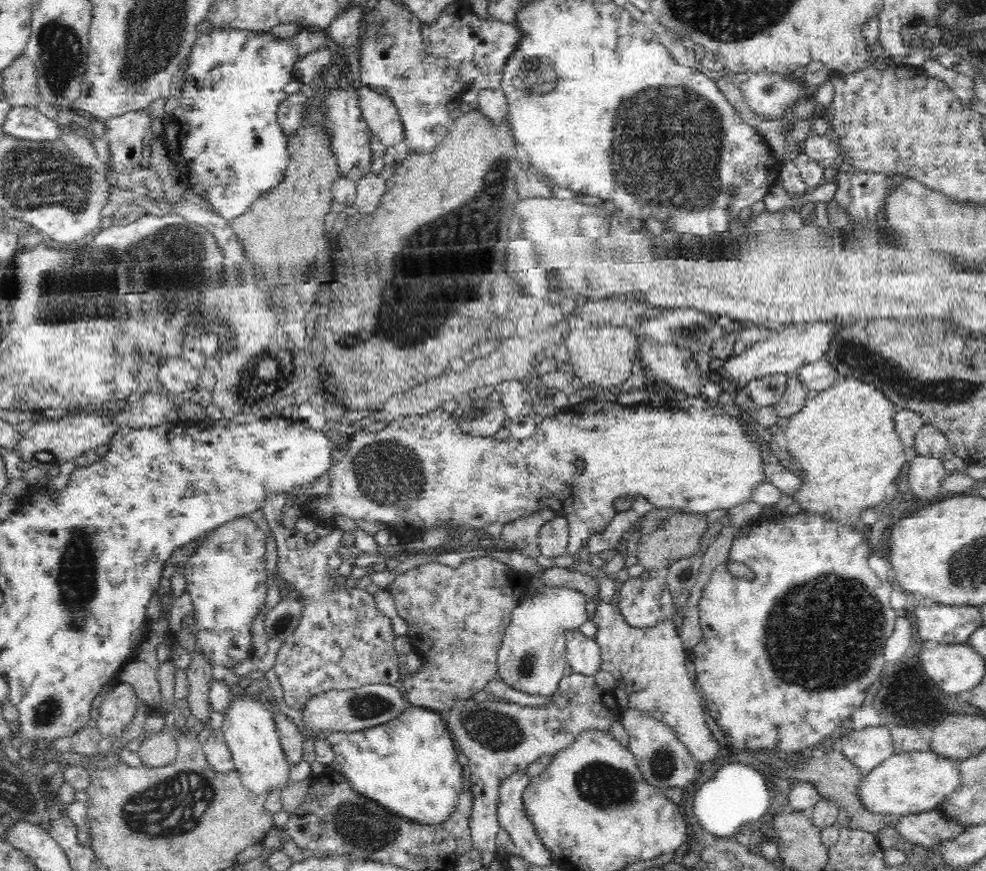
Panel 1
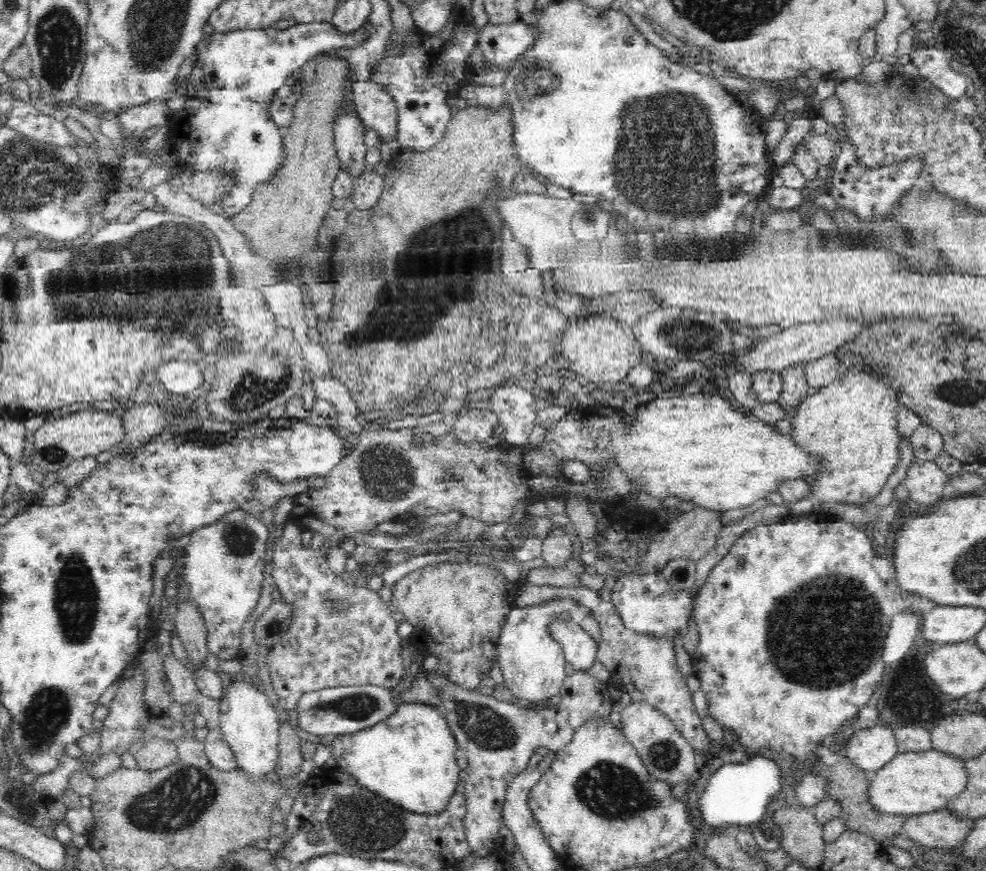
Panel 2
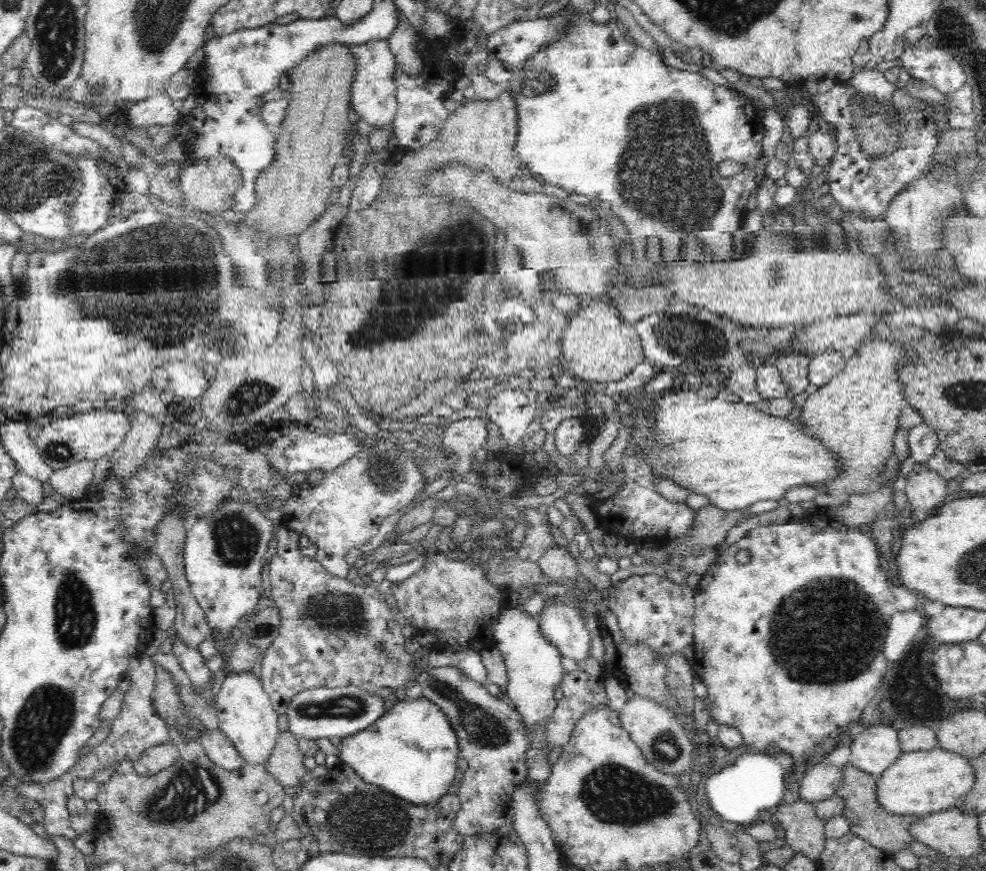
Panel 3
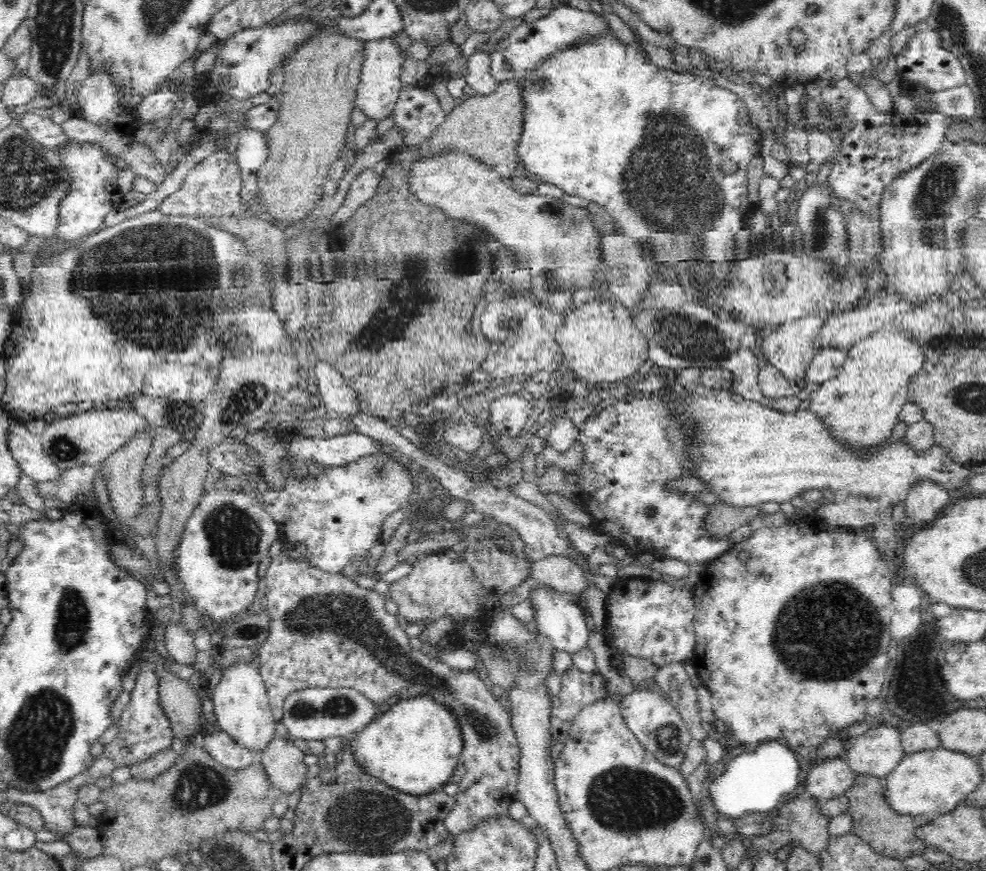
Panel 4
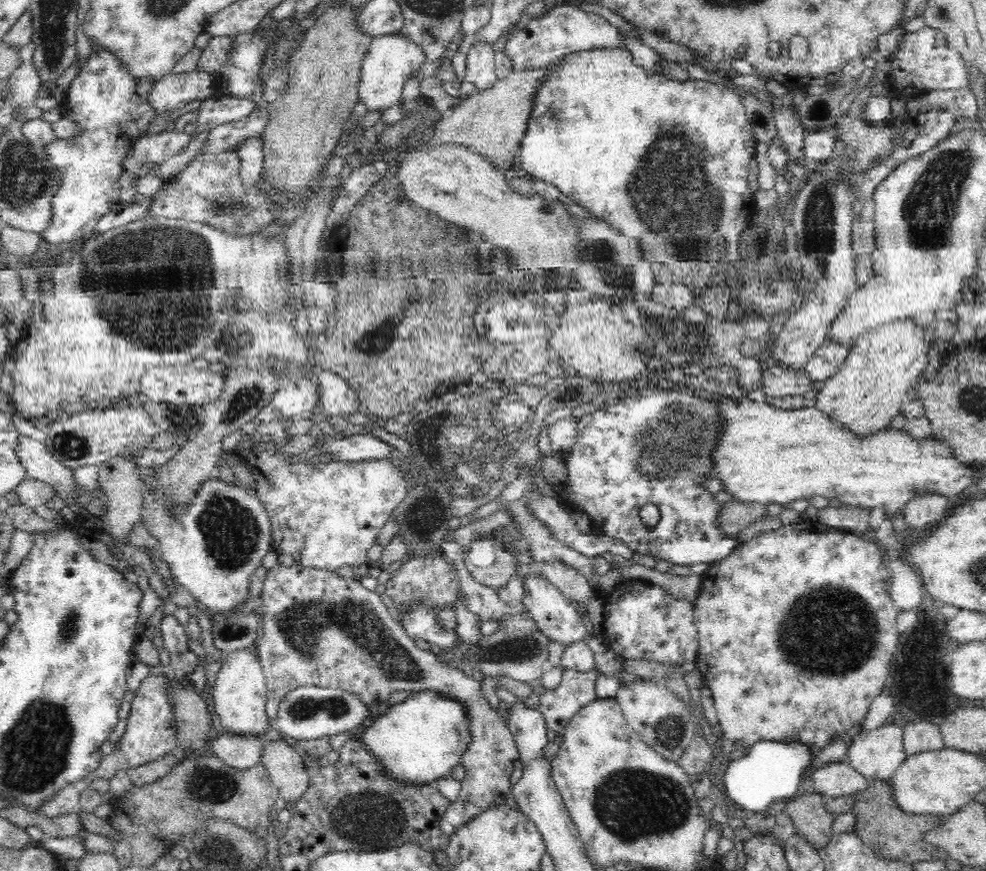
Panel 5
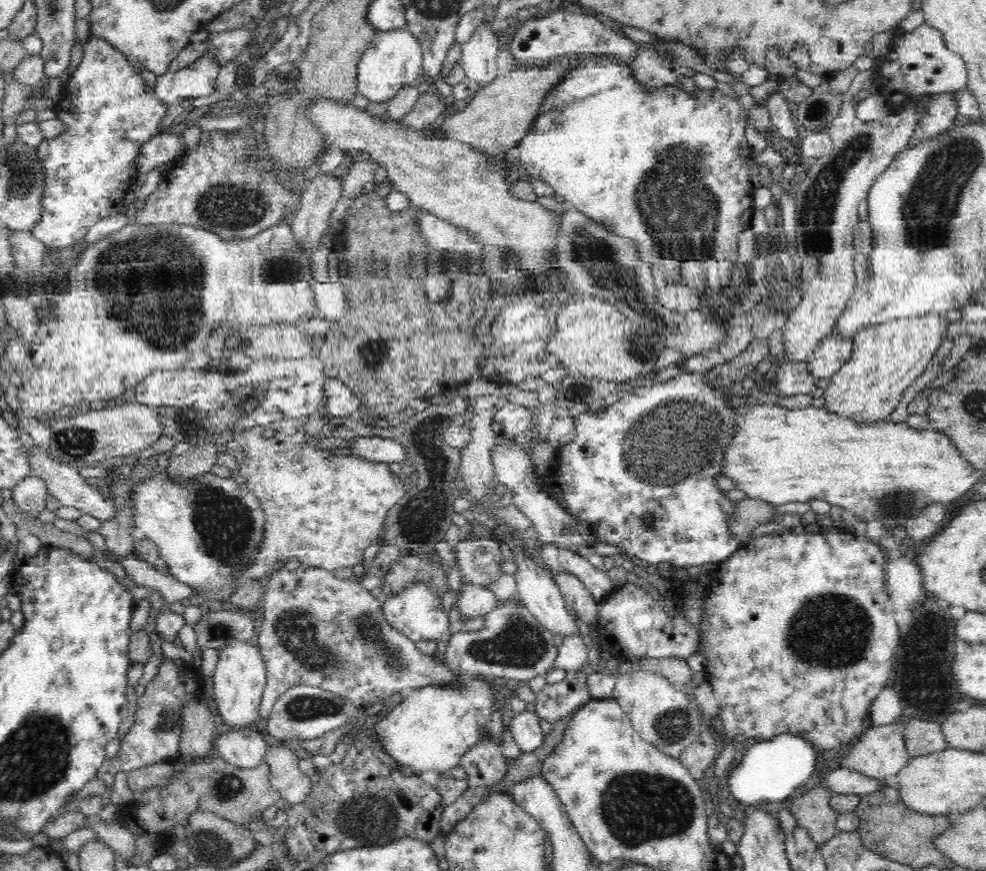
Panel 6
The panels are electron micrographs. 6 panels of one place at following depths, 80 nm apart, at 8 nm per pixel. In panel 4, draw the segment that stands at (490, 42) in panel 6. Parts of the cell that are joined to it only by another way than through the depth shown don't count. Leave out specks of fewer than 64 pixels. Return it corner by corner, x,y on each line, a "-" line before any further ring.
482,50
467,59
465,80
470,88
482,96
494,94
499,86
499,82
489,73
490,65
490,54

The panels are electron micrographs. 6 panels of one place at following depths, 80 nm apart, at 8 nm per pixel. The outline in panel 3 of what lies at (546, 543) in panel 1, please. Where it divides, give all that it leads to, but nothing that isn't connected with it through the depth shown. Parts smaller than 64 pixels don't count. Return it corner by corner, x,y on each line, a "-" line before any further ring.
554,542
543,552
538,564
544,575
552,578
552,584
566,584
580,578
576,561
564,544

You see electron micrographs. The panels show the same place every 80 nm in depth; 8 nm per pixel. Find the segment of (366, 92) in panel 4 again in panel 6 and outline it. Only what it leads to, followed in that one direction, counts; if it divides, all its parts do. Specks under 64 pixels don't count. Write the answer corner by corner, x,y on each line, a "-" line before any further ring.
408,29
376,32
368,50
358,64
357,92
372,104
390,102
404,88
404,84
416,84
423,70
423,51

